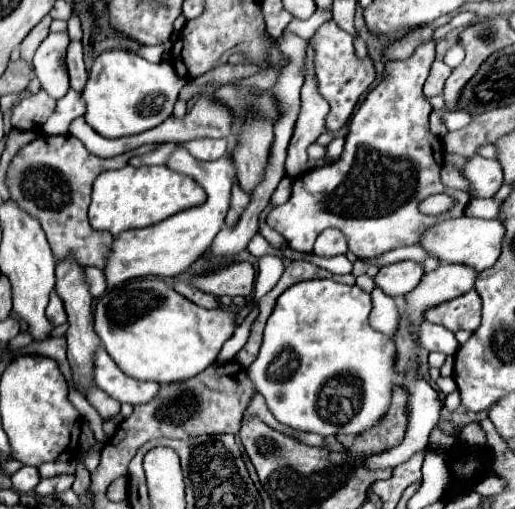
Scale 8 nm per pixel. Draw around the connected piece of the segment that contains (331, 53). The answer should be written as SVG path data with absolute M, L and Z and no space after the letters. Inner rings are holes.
M335 21L323 23L311 37L311 45L315 47L315 75L319 83L319 93L331 105L331 111L327 115L327 131L339 131L349 121L359 97L373 83L375 69L369 57L363 61L357 59L353 51L353 37L347 31L339 29Z

